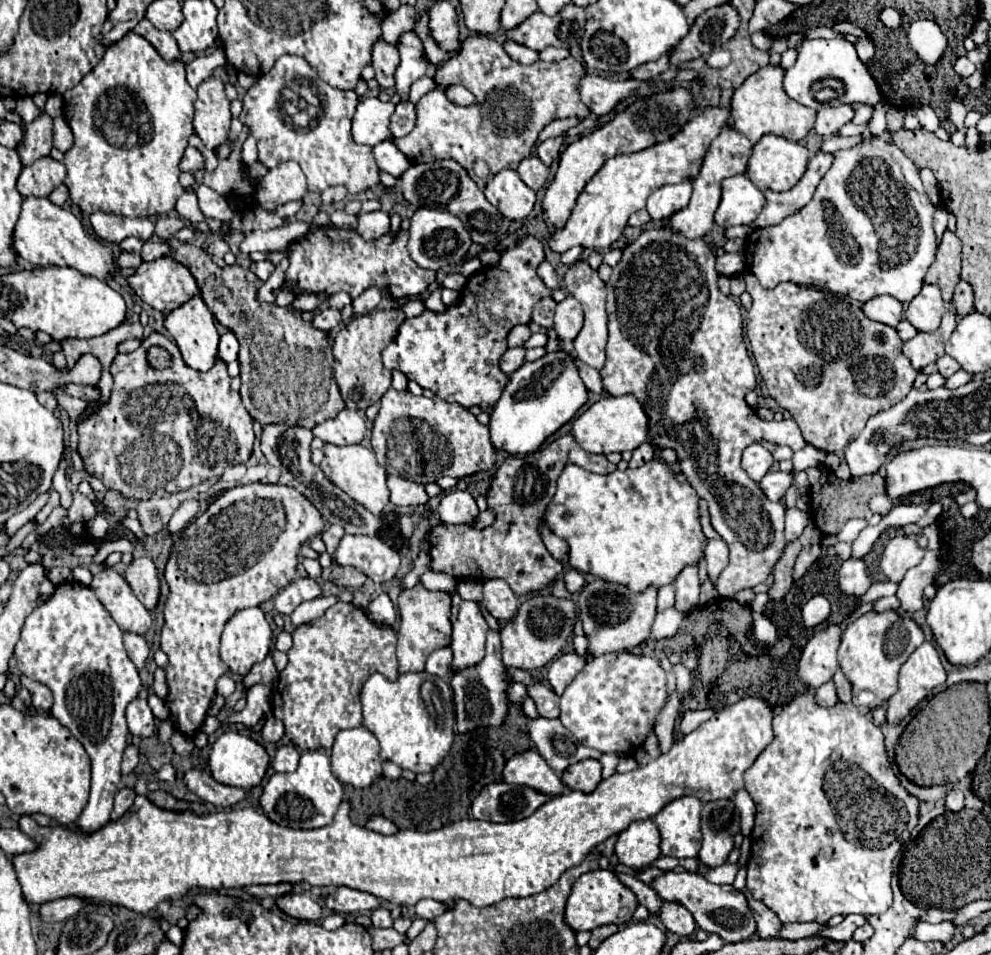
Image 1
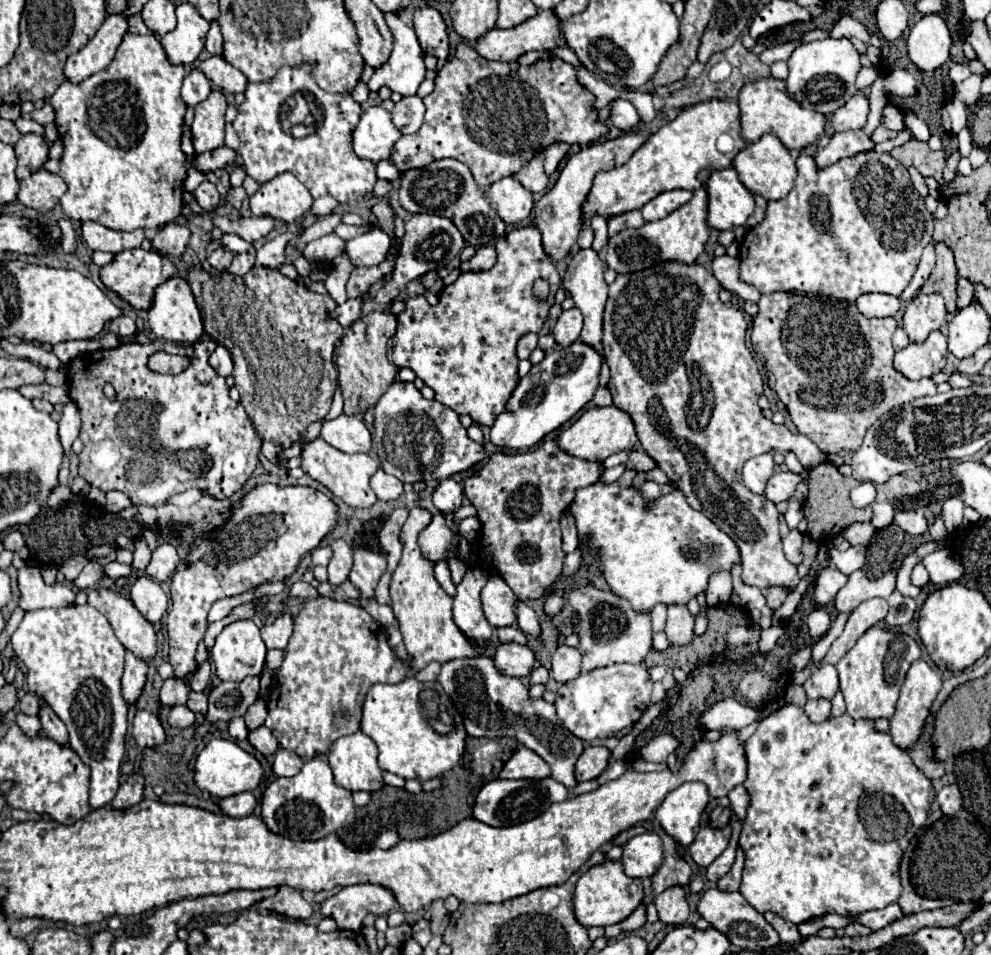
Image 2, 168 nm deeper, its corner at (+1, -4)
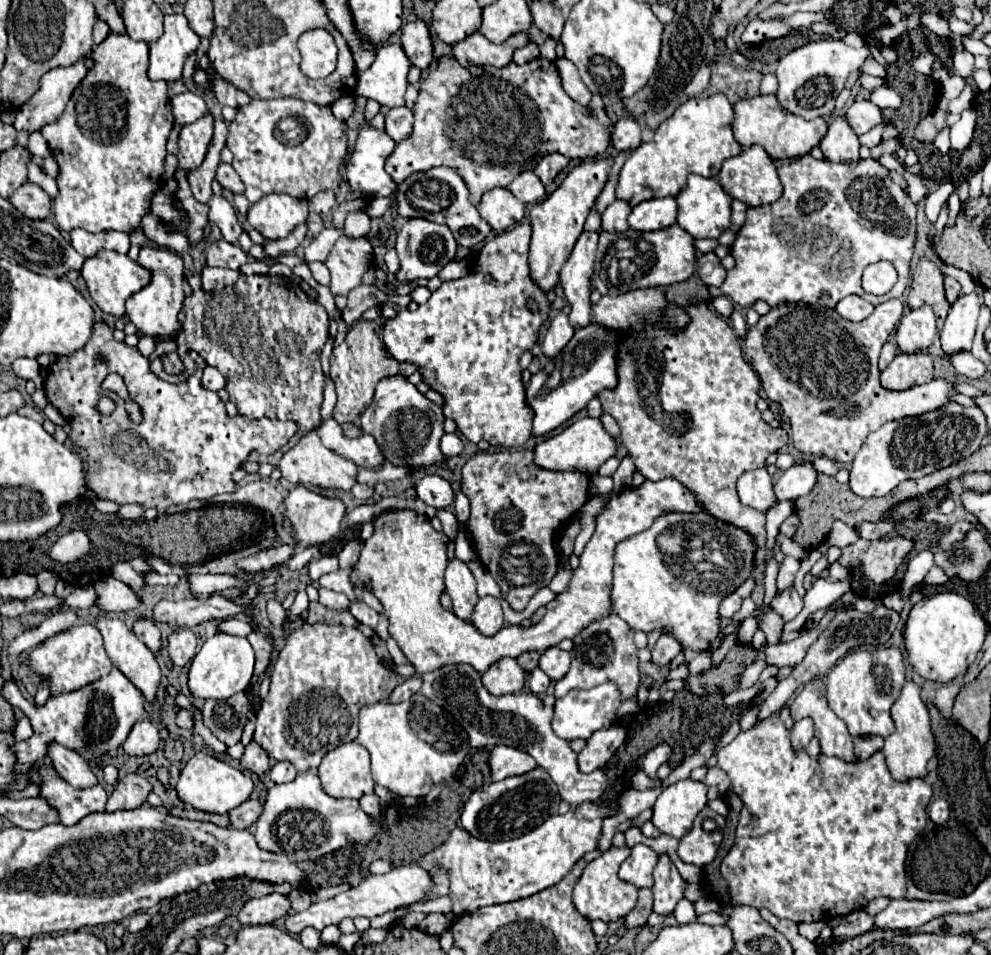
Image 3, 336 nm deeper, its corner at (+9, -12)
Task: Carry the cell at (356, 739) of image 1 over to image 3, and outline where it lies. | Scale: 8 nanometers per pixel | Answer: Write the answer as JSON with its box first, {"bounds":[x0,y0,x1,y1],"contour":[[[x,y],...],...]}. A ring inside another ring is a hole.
{"bounds":[319,744,375,798],"contour":[[[341,744],[329,750],[319,766],[323,790],[333,798],[361,798],[373,794],[375,782],[369,768],[369,752],[357,744]]]}

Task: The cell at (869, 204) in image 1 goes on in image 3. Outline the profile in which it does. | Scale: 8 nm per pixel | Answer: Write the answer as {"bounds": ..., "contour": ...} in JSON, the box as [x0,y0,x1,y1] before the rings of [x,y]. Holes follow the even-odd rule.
{"bounds":[721,154,917,308],"contour":[[[807,154],[793,158],[793,162],[783,162],[779,166],[779,178],[785,188],[783,196],[773,204],[749,208],[747,222],[737,232],[737,238],[731,246],[735,268],[727,272],[727,278],[721,284],[721,292],[729,296],[731,302],[741,308],[749,308],[755,300],[765,300],[769,306],[777,306],[781,302],[803,302],[835,308],[837,302],[849,294],[857,294],[875,306],[903,294],[909,282],[909,262],[913,256],[917,230],[917,208],[911,198],[891,180],[887,168],[883,168],[877,160],[835,164],[829,160],[815,160]],[[881,260],[887,260],[895,266],[899,280],[885,296],[873,296],[861,288],[861,274],[869,264]]]}

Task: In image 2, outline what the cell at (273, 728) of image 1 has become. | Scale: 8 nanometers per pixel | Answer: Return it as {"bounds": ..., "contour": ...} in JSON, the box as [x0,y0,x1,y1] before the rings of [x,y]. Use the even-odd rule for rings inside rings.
{"bounds":[249,726,279,756],"contour":[[[259,726],[257,730],[249,732],[249,742],[251,742],[251,746],[253,746],[257,752],[261,752],[263,756],[271,756],[271,754],[275,754],[277,748],[279,748],[277,738],[275,738],[273,732],[269,732],[269,728],[265,728],[265,726]]]}

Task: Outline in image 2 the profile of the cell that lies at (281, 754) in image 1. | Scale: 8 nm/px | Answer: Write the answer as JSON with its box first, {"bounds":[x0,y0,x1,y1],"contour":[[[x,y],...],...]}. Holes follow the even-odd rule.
{"bounds":[273,748,303,776],"contour":[[[279,748],[275,752],[275,760],[273,760],[273,772],[277,776],[295,776],[303,766],[303,760],[295,754],[289,752],[285,748]]]}

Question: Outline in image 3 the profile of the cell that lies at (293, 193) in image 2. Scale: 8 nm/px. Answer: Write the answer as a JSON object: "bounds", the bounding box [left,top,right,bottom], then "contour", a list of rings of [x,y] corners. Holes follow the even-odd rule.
{"bounds":[247,192,307,240],"contour":[[[273,192],[251,204],[247,212],[247,222],[267,240],[277,240],[285,238],[297,224],[305,222],[307,214],[307,200]]]}

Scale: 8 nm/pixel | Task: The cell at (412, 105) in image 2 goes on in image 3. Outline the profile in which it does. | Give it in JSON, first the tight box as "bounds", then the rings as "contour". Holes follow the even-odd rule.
{"bounds":[385,106,413,142],"contour":[[[407,106],[401,108],[391,108],[385,114],[385,132],[395,140],[401,142],[405,140],[413,130],[413,112]]]}

